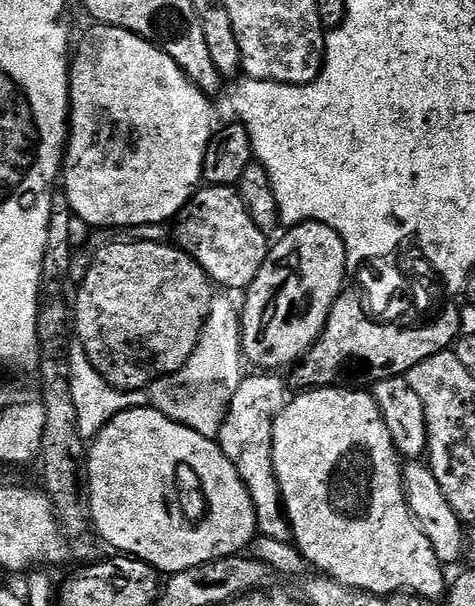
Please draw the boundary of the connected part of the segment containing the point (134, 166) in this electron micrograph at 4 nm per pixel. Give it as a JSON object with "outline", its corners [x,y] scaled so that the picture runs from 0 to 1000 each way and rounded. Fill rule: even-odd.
{"outline":[[[202,41],[192,48],[200,50],[185,53],[183,64],[166,76],[166,91],[160,96],[156,91],[145,109],[145,226],[137,243],[137,266],[128,276],[128,307],[149,338],[149,351],[164,365],[168,360],[171,365],[185,366],[192,373],[274,376],[288,371],[358,368],[362,361],[385,351],[406,325],[406,315],[421,305],[432,251],[440,244],[448,219],[448,210],[444,210],[446,163],[419,150],[394,130],[389,119],[381,119],[381,112],[373,112],[373,106],[356,99],[356,92],[347,92],[347,86],[297,66],[297,59],[269,50],[257,50],[253,43]]]}

